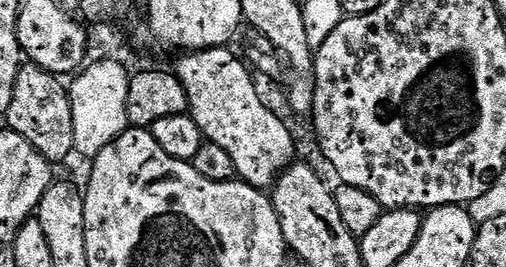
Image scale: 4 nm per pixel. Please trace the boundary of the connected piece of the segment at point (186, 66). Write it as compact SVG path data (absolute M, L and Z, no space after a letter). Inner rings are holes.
M221 47L185 52L174 72L180 80L187 112L198 123L205 142L213 141L228 156L236 168L235 176L244 184L271 191L276 188L277 179L297 160L296 141L287 123L260 98L253 70L230 50Z

